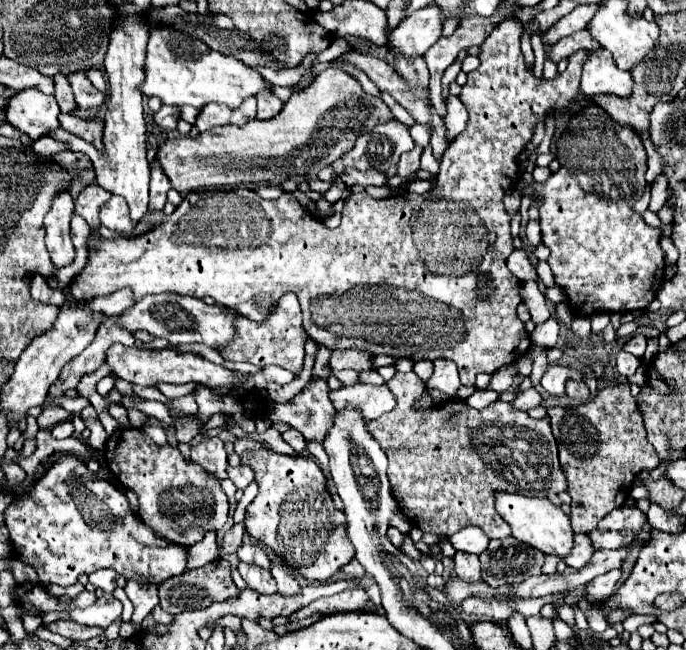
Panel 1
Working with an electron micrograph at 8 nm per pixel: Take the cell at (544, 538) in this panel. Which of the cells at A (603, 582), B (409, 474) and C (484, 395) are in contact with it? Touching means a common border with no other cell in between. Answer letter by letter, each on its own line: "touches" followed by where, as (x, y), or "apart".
A: apart
B: touches (511, 493)
C: apart

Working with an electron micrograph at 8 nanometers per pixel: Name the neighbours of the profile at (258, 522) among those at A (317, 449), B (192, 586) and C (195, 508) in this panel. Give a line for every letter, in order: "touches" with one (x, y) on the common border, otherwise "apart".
A: touches (316, 462)
B: apart
C: apart

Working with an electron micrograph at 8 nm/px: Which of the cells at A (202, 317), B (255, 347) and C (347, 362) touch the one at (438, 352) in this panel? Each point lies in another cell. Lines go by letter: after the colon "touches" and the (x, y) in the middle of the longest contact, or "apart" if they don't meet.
A: touches (171, 293)
B: touches (274, 308)
C: touches (354, 350)

